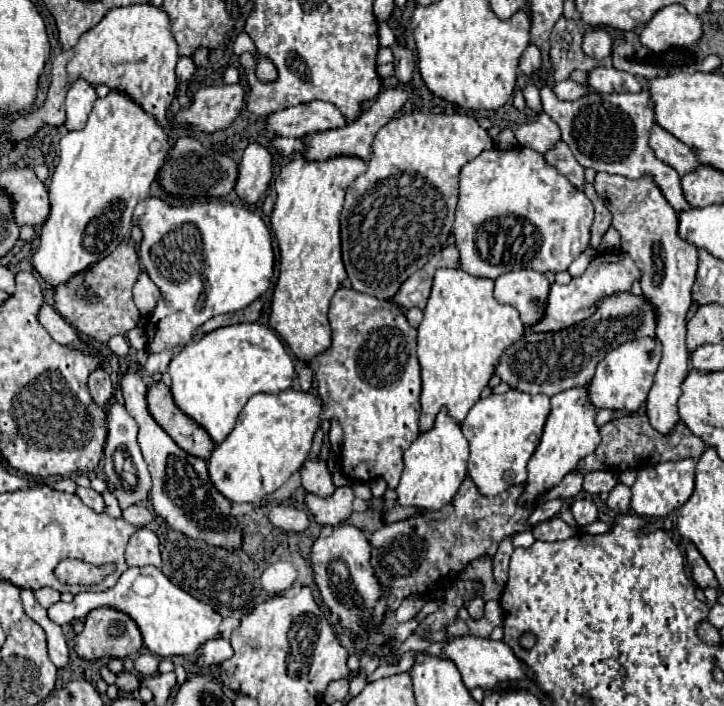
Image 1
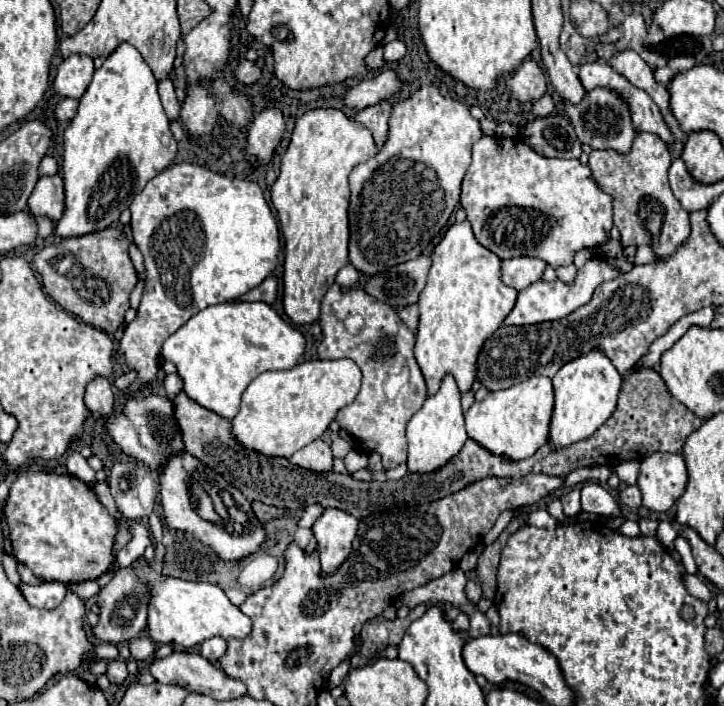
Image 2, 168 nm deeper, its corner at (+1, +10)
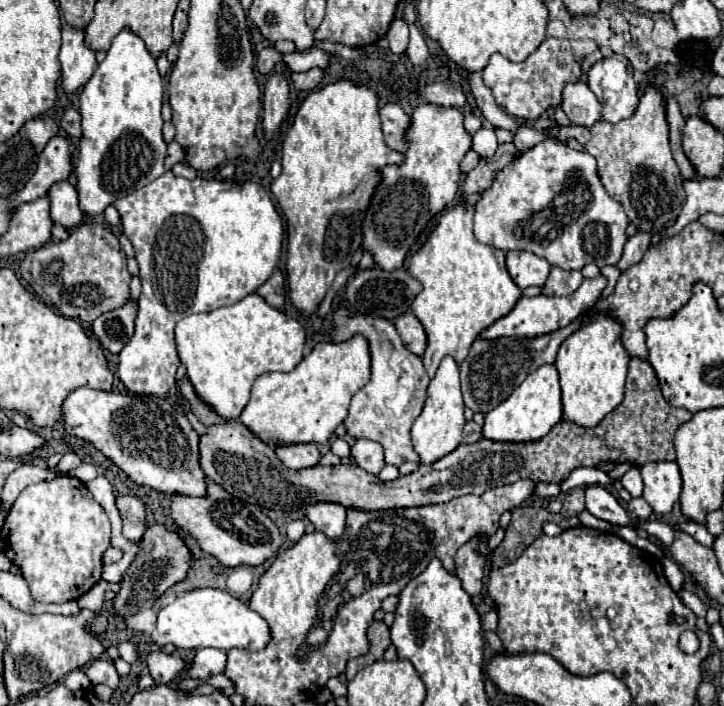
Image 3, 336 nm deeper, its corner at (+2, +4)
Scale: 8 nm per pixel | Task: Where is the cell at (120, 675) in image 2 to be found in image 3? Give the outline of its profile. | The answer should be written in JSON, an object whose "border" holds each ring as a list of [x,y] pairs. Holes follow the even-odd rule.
{"border":[[[96,659],[90,663],[90,667],[86,669],[86,675],[88,679],[98,685],[98,683],[104,683],[108,685],[110,689],[116,689],[120,685],[120,675],[116,671],[116,667],[110,663],[110,661],[104,661],[104,659]]]}

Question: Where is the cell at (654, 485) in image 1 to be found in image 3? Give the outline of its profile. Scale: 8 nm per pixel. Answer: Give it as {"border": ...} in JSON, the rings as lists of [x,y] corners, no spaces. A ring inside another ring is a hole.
{"border":[[[656,461],[642,465],[640,471],[644,479],[642,497],[646,499],[646,503],[658,515],[670,513],[682,491],[682,477],[678,465],[674,461]]]}

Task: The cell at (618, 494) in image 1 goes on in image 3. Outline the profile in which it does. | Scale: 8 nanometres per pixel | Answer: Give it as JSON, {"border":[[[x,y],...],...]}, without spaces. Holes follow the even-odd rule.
{"border":[[[638,497],[638,499],[632,499],[632,501],[628,503],[628,513],[630,513],[632,519],[644,521],[644,519],[648,519],[648,517],[652,515],[652,507],[650,507],[642,497]]]}

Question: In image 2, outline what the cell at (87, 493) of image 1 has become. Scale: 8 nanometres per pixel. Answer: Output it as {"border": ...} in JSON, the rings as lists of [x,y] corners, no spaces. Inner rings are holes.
{"border":[[[71,451],[71,453],[67,455],[67,463],[65,463],[65,467],[67,467],[69,475],[75,475],[77,479],[85,481],[87,485],[95,485],[95,483],[97,483],[97,479],[95,479],[95,471],[87,465],[87,461],[81,457],[79,451]]]}

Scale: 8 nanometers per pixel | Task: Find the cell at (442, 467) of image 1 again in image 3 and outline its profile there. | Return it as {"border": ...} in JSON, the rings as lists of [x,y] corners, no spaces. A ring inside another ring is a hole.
{"border":[[[446,357],[440,363],[434,379],[430,381],[426,405],[424,405],[420,417],[412,425],[412,445],[420,457],[420,465],[430,465],[430,463],[442,459],[444,455],[452,453],[462,443],[464,423],[466,423],[466,419],[464,419],[464,401],[462,401],[462,393],[460,393],[460,371],[458,371],[458,365],[454,363],[454,359]]]}

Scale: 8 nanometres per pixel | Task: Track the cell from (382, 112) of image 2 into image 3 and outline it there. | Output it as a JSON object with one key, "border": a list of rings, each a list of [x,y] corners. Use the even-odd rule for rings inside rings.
{"border":[[[388,103],[380,109],[380,121],[386,145],[394,151],[402,151],[406,147],[404,131],[410,123],[410,117],[404,113],[404,109],[398,103]]]}

